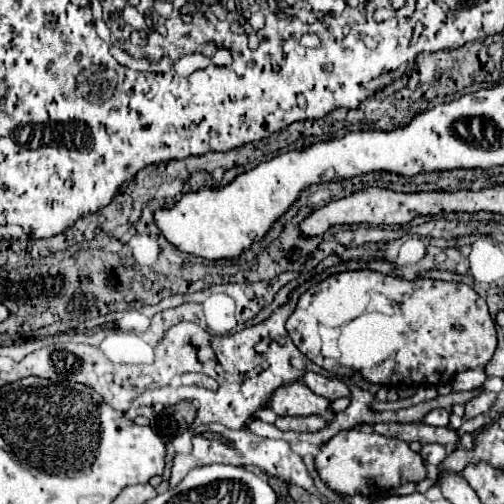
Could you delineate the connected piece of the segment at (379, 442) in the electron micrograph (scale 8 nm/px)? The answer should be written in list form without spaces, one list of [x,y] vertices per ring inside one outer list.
[[[346,430],[339,432],[325,444],[320,446],[318,456],[314,458],[314,466],[322,482],[338,492],[338,494],[360,494],[360,496],[372,496],[376,492],[382,492],[390,486],[400,486],[406,482],[422,482],[426,472],[424,458],[410,450],[410,446],[404,440],[386,438],[380,434],[364,434],[360,430]]]

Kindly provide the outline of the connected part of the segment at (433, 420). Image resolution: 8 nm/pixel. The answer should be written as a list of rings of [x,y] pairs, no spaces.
[[[432,410],[432,412],[428,412],[426,416],[424,416],[424,424],[428,424],[428,426],[448,426],[448,416],[450,416],[450,412],[448,410]]]

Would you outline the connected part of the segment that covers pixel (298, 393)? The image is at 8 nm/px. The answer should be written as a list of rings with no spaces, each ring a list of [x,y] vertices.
[[[292,382],[276,388],[266,404],[266,408],[278,416],[310,416],[326,410],[328,406],[330,400],[310,392],[302,382]]]

